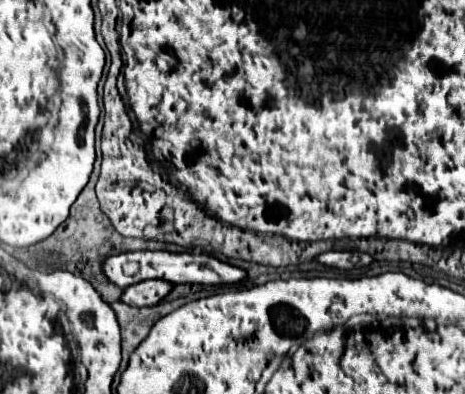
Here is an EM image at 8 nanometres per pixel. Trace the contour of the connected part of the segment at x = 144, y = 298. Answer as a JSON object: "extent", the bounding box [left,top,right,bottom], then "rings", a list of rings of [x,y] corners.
{"extent":[121,280,173,306],"rings":[[[147,280],[135,286],[129,286],[127,290],[123,290],[121,300],[129,306],[153,306],[157,302],[161,302],[169,290],[173,288],[173,284],[163,282],[163,280]]]}

